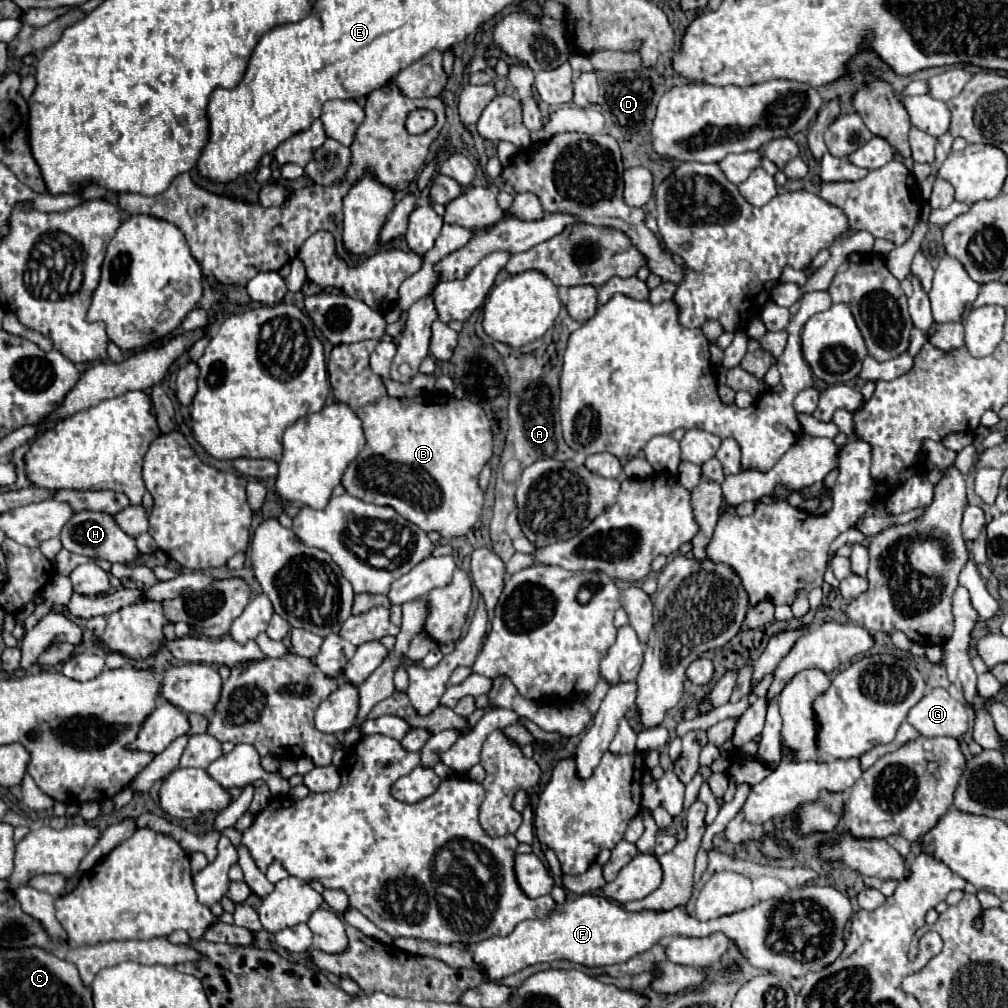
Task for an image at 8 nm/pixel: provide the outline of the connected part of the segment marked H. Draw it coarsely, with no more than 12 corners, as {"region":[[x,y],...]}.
{"region":[[75,513],[61,531],[71,553],[129,563],[139,555],[107,513]]}

